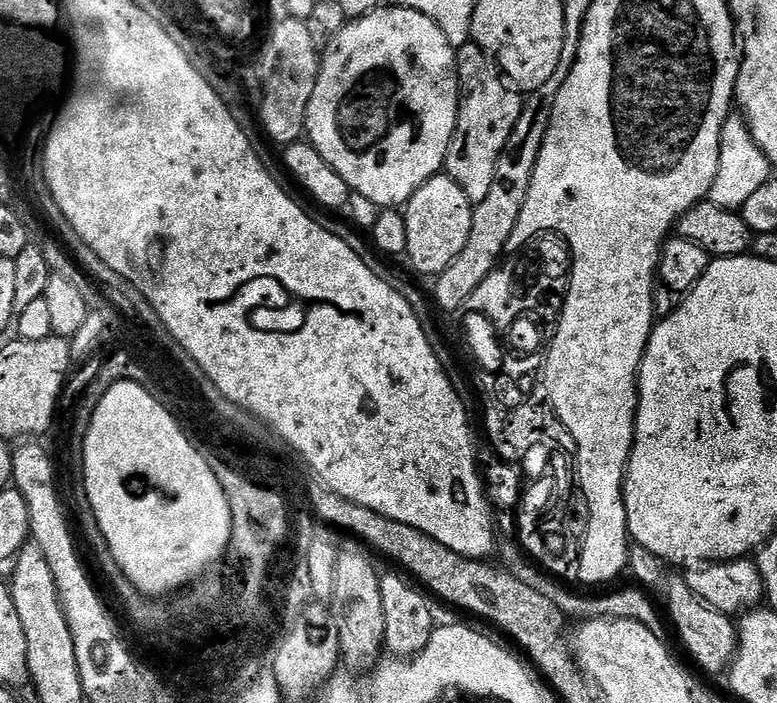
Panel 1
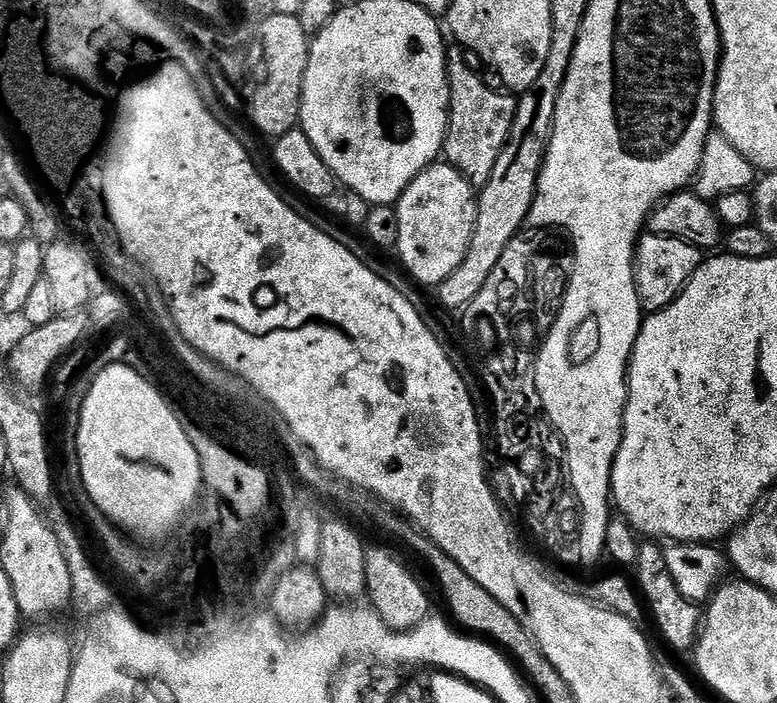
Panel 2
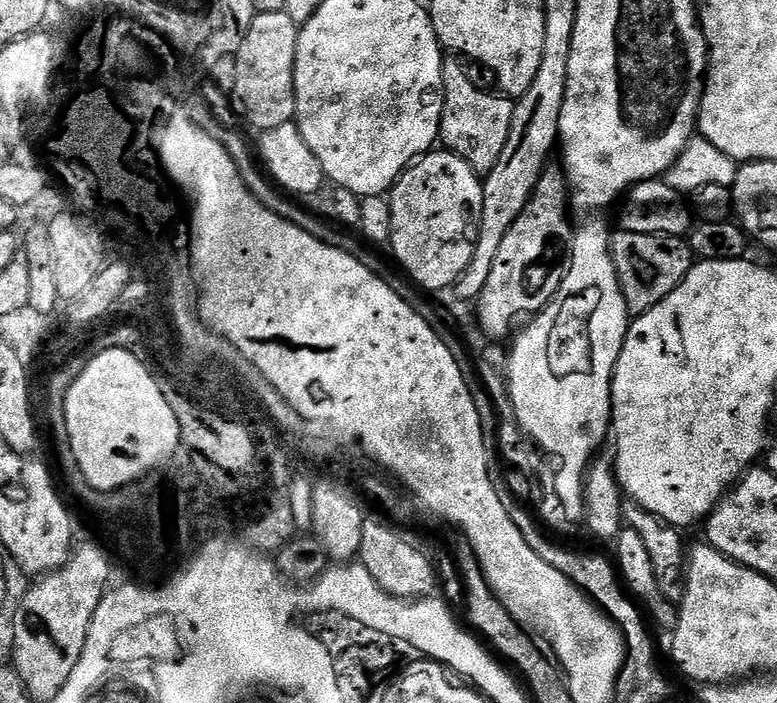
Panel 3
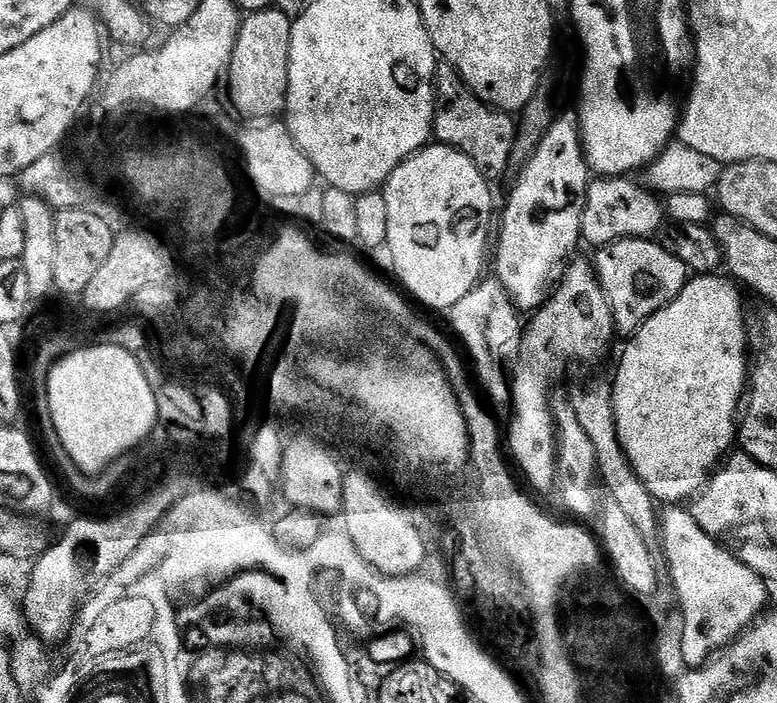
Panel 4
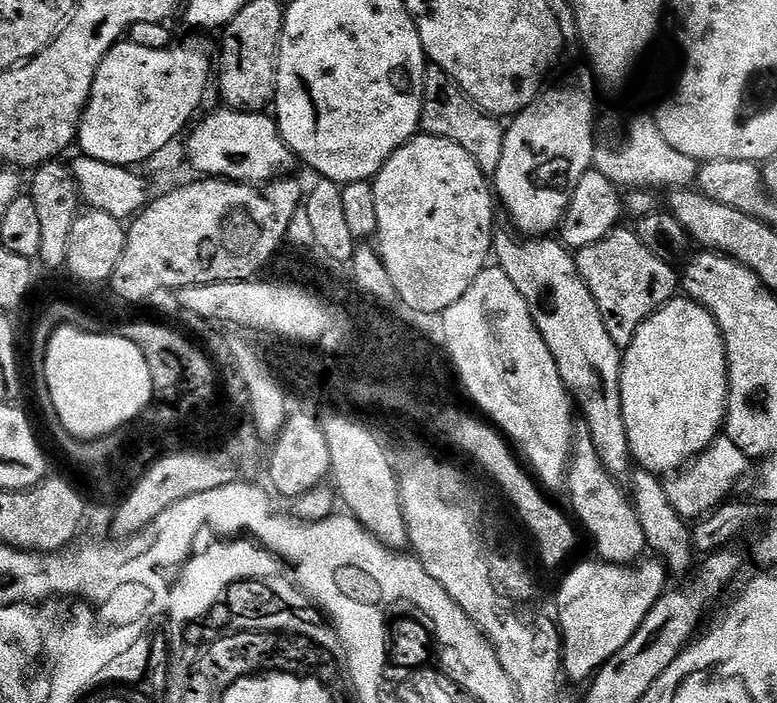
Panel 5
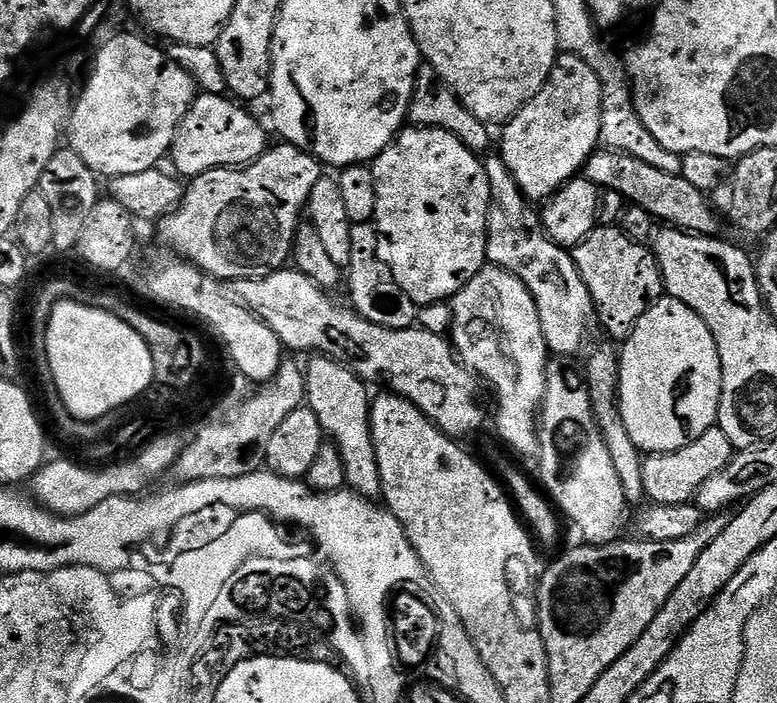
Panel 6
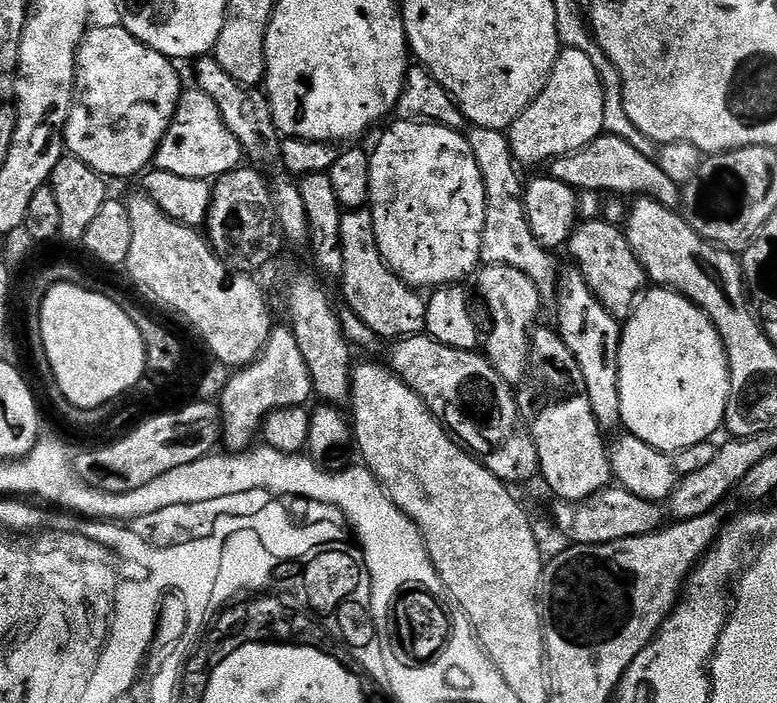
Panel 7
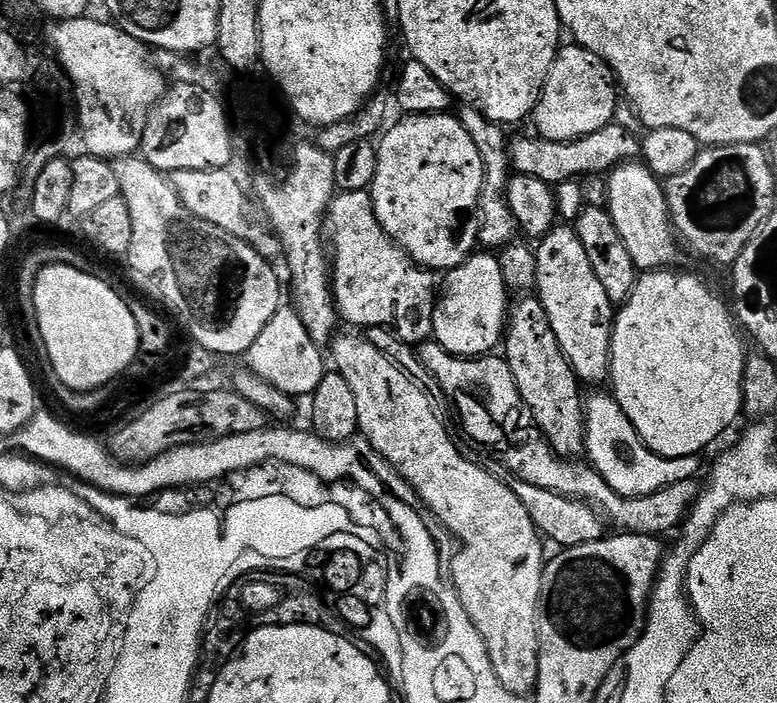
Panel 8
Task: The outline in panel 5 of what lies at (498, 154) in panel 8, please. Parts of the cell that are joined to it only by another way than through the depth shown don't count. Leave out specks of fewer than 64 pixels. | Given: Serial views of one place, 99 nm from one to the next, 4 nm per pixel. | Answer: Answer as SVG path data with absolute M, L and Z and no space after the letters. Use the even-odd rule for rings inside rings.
M512 232L495 233L492 242L495 263L506 274L506 278L510 278L514 286L518 286L518 294L526 298L530 306L530 314L538 326L538 334L542 334L550 354L554 354L558 374L567 386L579 415L580 412L584 415L583 427L590 434L592 445L602 466L606 466L606 470L617 482L631 481L634 461L630 450L630 438L626 434L626 418L622 414L622 386L620 385L622 349L614 346L614 338L606 334L606 322L602 322L602 314L586 282L580 277L580 271L576 269L575 255L565 248L559 239L525 239L523 235Z

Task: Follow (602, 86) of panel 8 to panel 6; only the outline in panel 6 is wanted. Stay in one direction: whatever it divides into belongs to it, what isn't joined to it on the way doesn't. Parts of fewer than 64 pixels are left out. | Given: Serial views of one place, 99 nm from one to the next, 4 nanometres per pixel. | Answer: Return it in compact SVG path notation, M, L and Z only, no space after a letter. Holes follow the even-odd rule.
M561 53L542 90L501 132L499 157L525 198L543 202L555 196L562 185L576 179L599 147L601 83L597 74L576 55Z

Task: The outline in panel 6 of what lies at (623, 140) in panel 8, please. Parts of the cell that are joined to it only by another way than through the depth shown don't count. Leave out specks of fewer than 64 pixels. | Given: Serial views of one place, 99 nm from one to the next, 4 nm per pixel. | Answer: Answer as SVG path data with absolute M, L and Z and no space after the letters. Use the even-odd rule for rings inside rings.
M596 150L584 164L582 174L590 182L594 182L597 188L609 188L610 191L617 192L624 202L642 206L642 210L649 212L653 221L661 225L678 228L694 236L716 236L719 233L722 220L710 203L709 197L690 186L684 176L657 170L646 162L638 162L638 158L630 158L630 154L625 152L607 150Z

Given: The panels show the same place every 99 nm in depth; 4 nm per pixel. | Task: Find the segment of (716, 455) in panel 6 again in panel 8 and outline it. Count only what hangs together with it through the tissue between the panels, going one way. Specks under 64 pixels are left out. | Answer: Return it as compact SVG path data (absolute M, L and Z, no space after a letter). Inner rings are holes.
M596 390L592 397L584 400L584 450L587 463L614 490L623 496L645 496L654 494L666 486L674 486L674 482L696 480L700 472L699 455L682 458L666 458L652 452L644 444L630 418L622 410L615 395L608 396L604 390Z

